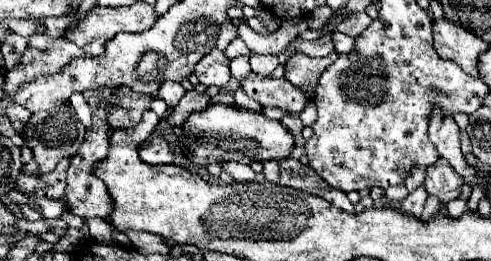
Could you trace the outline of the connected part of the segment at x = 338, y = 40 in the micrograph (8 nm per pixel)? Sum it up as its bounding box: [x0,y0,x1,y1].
[331,31,355,53]

